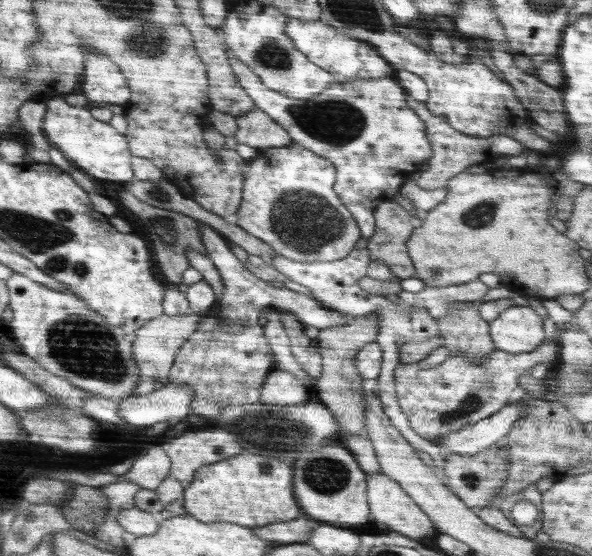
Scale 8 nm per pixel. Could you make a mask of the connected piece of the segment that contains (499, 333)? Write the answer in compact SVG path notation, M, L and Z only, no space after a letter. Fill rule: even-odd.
M515 305L489 322L490 337L497 350L529 353L543 341L543 321L531 305Z

